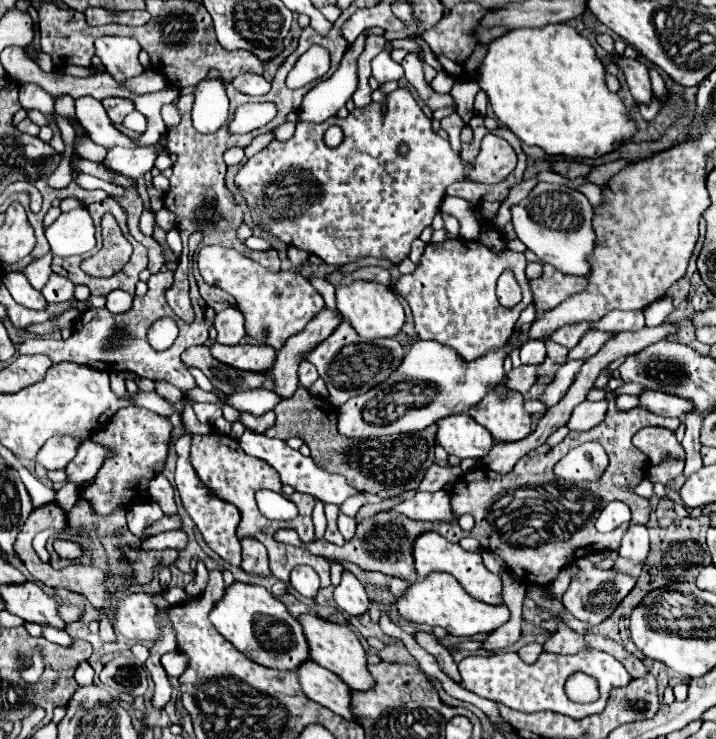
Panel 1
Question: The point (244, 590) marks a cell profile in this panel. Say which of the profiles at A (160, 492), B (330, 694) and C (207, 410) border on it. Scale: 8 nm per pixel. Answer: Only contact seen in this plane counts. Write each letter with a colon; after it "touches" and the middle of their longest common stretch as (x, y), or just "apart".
A: apart
B: touches (301, 662)
C: apart

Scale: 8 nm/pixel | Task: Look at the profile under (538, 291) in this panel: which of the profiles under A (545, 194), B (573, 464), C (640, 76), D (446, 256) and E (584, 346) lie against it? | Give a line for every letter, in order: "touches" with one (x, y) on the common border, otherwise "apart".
A: touches (563, 272)
B: apart
C: apart
D: touches (530, 291)
E: apart

